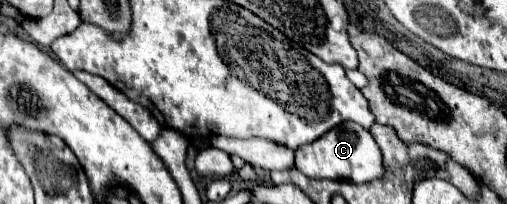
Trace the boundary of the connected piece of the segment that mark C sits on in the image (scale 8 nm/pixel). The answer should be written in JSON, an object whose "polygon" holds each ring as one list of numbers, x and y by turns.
{"polygon":[[344,122,312,144,304,144,296,150,296,168,308,178,330,178,330,180,350,180,350,182,372,182,386,174,382,152,366,128,356,122]]}

